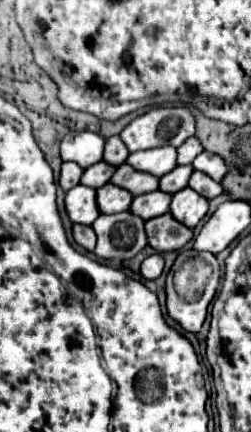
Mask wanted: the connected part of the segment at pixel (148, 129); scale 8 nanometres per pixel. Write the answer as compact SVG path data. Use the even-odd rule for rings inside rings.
M153 107L133 119L119 137L129 153L135 153L165 145L179 147L191 135L195 135L195 119L187 107Z

